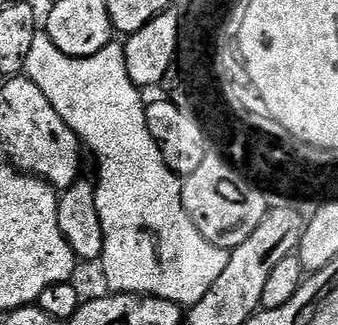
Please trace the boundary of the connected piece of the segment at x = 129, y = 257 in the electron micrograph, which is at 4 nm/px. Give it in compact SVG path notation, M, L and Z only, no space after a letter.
M40 30L34 38L34 46L30 46L30 58L26 58L23 75L46 94L50 106L54 106L62 122L74 130L81 145L100 159L100 180L95 181L96 205L98 218L102 218L102 265L104 280L112 287L109 289L116 294L157 296L181 306L197 304L206 290L218 282L222 270L226 270L229 249L206 242L206 238L198 234L198 226L190 222L182 206L181 177L172 172L166 158L162 158L162 150L158 150L158 142L154 142L154 134L150 134L146 122L146 100L140 97L143 96L141 89L130 82L130 74L126 74L123 43L113 42L98 54L74 58L62 54L62 50L50 42L48 33Z

